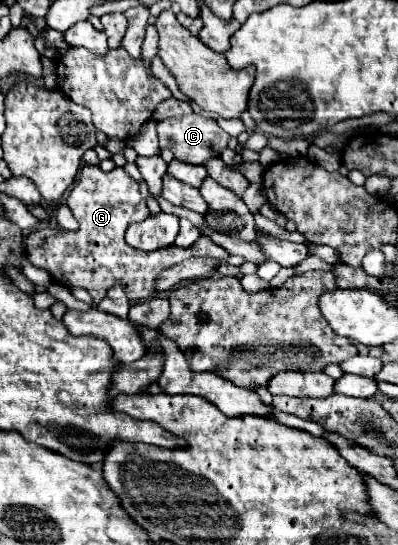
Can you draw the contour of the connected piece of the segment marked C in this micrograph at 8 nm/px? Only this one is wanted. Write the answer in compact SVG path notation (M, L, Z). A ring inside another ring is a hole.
M200 114L160 120L156 126L158 126L160 148L172 150L176 160L182 160L182 162L188 162L188 164L204 164L212 156L220 156L228 148L228 140L230 140L230 134L226 134L218 126L216 120L200 116Z

